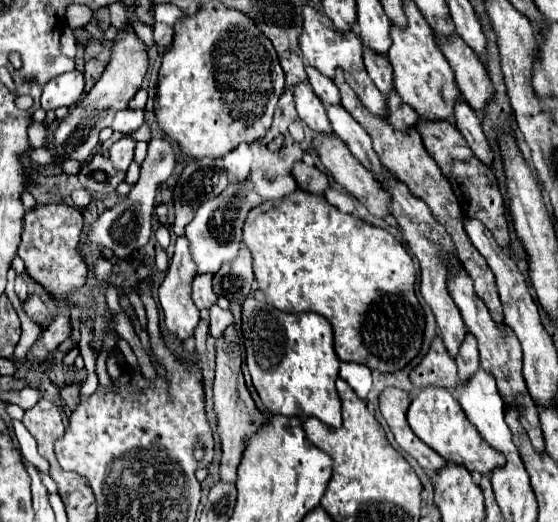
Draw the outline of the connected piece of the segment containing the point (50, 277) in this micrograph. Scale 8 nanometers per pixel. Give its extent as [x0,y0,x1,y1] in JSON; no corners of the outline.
[18,204,88,360]

